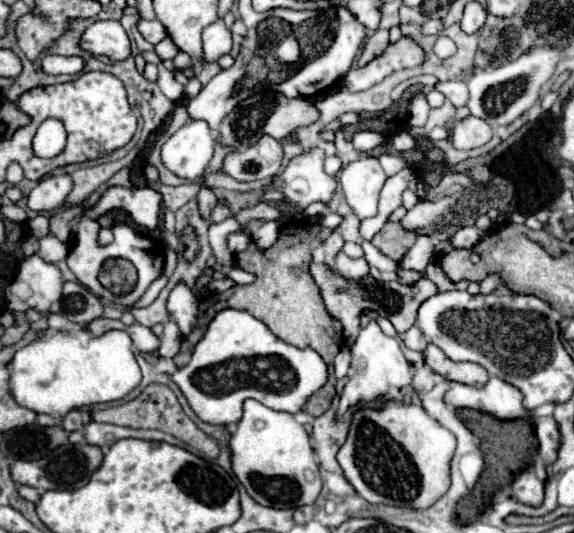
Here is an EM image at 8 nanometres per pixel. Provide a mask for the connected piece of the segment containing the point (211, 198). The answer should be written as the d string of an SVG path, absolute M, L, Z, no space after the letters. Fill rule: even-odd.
M200 186L198 204L200 204L200 214L202 214L204 218L208 218L208 216L210 216L210 210L212 210L214 204L216 204L216 196L214 196L214 192L212 192L208 186Z

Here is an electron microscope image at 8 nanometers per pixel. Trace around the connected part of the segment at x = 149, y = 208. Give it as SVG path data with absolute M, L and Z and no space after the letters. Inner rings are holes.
M112 186L108 188L100 200L84 208L84 216L98 220L106 212L124 212L134 224L156 230L160 224L160 206L162 206L162 194L150 186L140 188L124 188L124 186Z

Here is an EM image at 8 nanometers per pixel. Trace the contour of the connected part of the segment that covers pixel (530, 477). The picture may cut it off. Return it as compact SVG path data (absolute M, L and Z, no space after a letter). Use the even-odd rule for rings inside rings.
M528 468L508 486L508 494L526 506L540 506L544 500L544 482L536 478L534 468Z

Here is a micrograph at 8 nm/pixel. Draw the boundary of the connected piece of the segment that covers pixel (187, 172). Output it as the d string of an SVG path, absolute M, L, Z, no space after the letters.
M188 120L164 146L164 166L184 180L196 180L204 174L214 154L216 134L202 120Z

